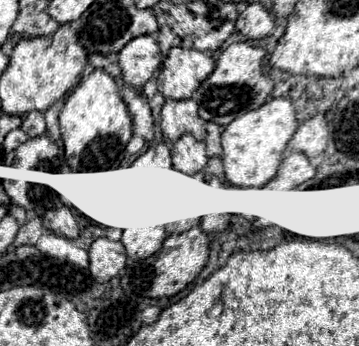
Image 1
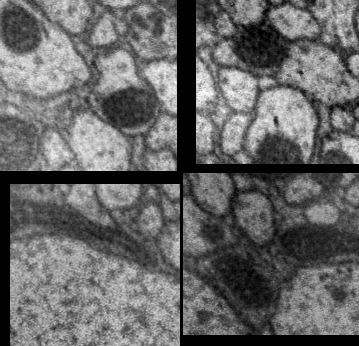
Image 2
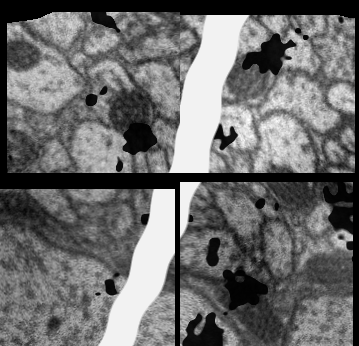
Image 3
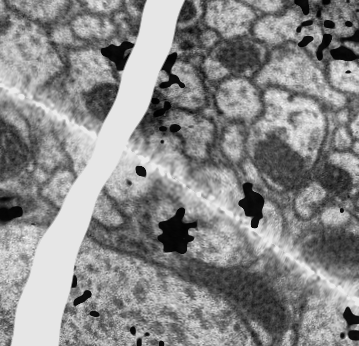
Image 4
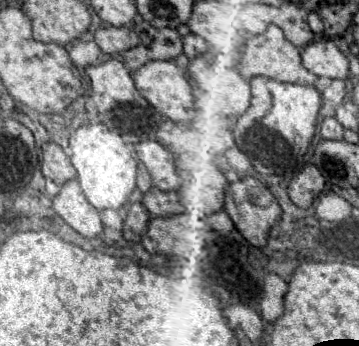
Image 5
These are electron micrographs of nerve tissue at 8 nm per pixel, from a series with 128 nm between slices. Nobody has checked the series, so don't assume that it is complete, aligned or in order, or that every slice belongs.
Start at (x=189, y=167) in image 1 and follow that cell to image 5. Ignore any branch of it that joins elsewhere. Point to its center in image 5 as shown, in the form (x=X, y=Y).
(x=158, y=160)

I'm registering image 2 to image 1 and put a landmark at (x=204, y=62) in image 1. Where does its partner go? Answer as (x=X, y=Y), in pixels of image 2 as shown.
(x=153, y=74)

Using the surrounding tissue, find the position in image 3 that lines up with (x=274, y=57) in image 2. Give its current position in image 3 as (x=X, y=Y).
(x=269, y=90)

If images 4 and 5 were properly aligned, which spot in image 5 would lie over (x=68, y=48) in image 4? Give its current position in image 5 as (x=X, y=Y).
(x=90, y=66)

